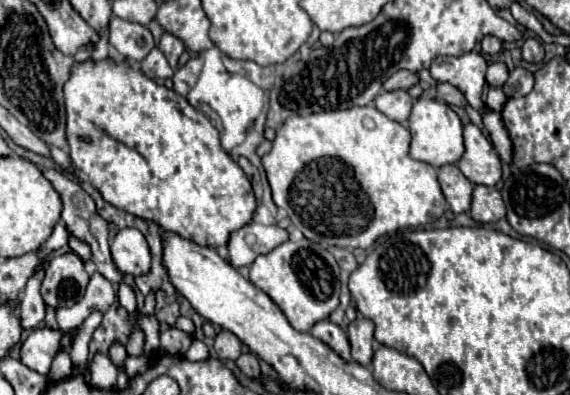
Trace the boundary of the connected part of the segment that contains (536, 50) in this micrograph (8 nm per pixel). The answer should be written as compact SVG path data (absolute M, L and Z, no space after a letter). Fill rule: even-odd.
M528 38L528 40L524 42L524 46L522 46L522 58L524 58L526 62L540 64L542 58L544 58L544 48L542 48L542 44L540 44L538 40L534 40L534 38Z

